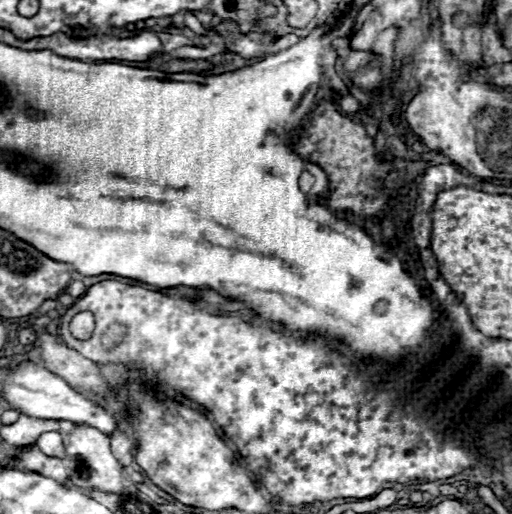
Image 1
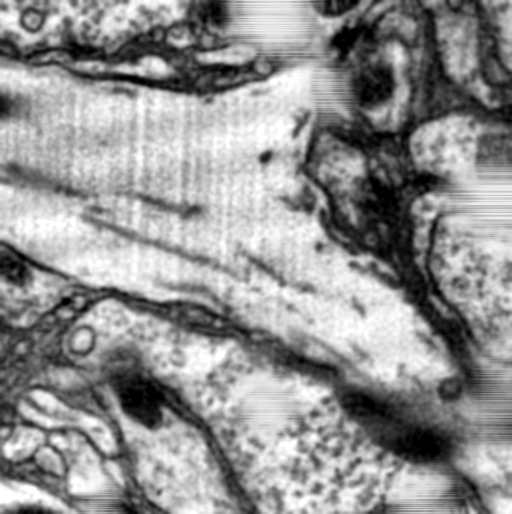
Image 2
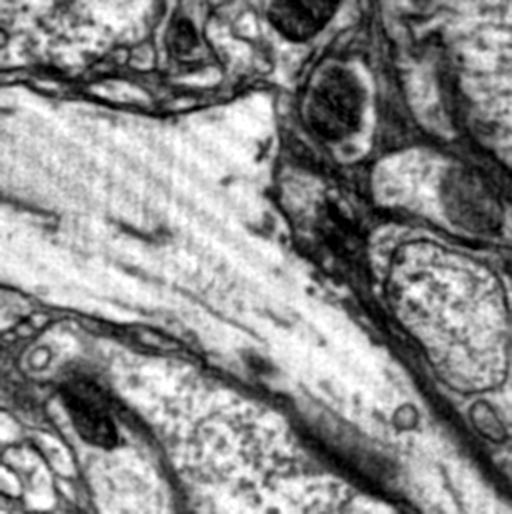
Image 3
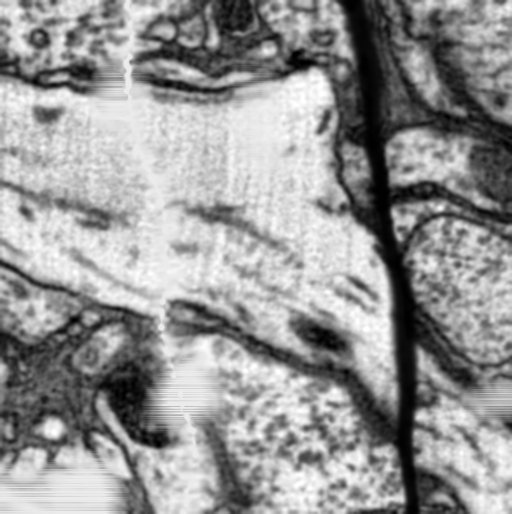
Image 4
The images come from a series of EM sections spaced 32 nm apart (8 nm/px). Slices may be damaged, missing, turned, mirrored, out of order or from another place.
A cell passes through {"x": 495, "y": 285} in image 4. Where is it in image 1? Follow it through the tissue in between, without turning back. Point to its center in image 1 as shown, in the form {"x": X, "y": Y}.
{"x": 492, "y": 252}

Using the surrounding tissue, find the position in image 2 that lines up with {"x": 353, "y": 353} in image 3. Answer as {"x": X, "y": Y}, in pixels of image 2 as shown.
{"x": 395, "y": 326}

